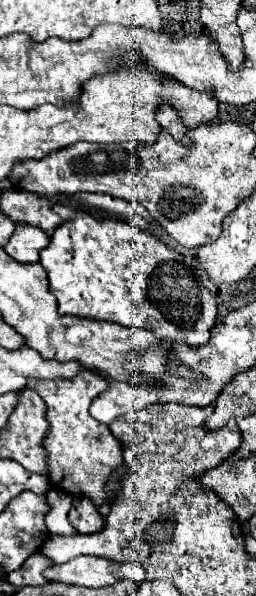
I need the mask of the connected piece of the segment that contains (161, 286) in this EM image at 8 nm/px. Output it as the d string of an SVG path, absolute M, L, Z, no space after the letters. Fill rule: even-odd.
M78 213L76 219L62 223L50 239L50 245L40 251L40 263L48 273L50 291L58 299L62 315L82 313L88 319L120 323L132 329L148 329L158 339L178 341L190 347L204 345L216 321L216 299L186 265L184 255L166 247L154 235L122 221L96 221L92 215Z

